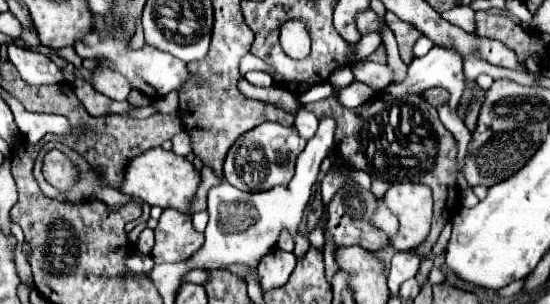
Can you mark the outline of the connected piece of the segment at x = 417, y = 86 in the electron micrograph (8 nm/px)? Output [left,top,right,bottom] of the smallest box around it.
[380,47,464,110]

